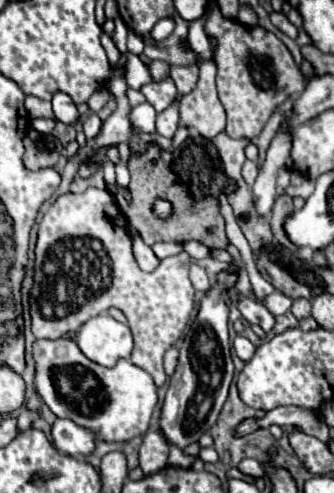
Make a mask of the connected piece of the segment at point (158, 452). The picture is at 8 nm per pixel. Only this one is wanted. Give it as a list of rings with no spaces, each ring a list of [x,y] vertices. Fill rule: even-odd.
[[[158,429],[148,431],[140,447],[140,469],[144,471],[144,475],[150,475],[166,467],[166,461],[168,461],[168,443],[164,441],[162,433]]]

